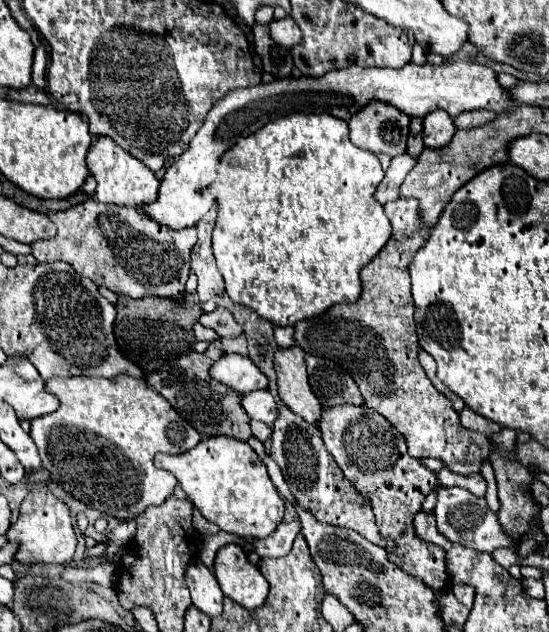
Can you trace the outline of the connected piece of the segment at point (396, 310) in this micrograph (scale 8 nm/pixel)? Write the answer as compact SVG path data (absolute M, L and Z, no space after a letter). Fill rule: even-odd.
M396 199L384 205L384 211L388 219L392 221L392 237L384 245L384 249L362 269L362 295L360 301L356 303L342 303L334 305L330 311L314 317L314 319L304 319L298 321L298 331L296 331L296 341L298 345L310 353L310 355L320 355L336 361L342 365L352 379L356 381L364 405L378 411L384 415L406 439L408 453L416 459L420 457L434 457L444 463L444 467L456 475L472 475L480 473L480 467L486 459L490 459L492 451L492 441L472 429L466 429L460 425L458 413L452 409L452 403L430 383L426 377L420 361L418 361L418 337L416 337L416 325L414 325L414 301L410 293L410 275L408 275L408 265L414 257L414 253L428 241L430 237L430 227L422 223L418 215L418 201L416 199Z

